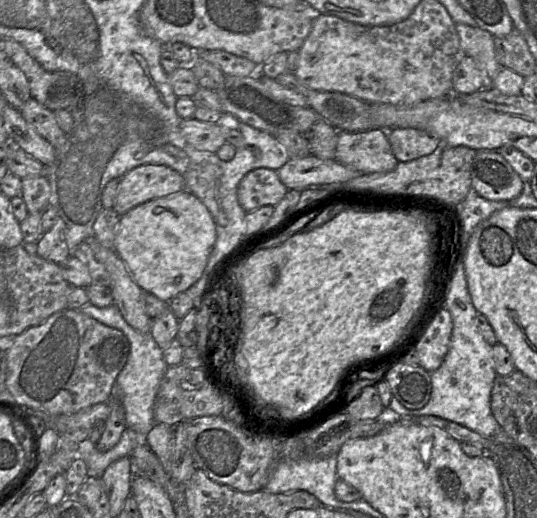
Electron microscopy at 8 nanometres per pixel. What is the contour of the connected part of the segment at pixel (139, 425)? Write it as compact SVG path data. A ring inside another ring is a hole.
M88 303L76 310L97 320L107 327L122 331L129 340L129 357L113 386L112 397L120 401L124 408L127 428L130 428L143 436L147 436L156 424L153 406L161 380L169 367L163 358L163 350L158 346L151 332L145 334L140 333L130 326L125 321L119 308L115 304L100 308Z

